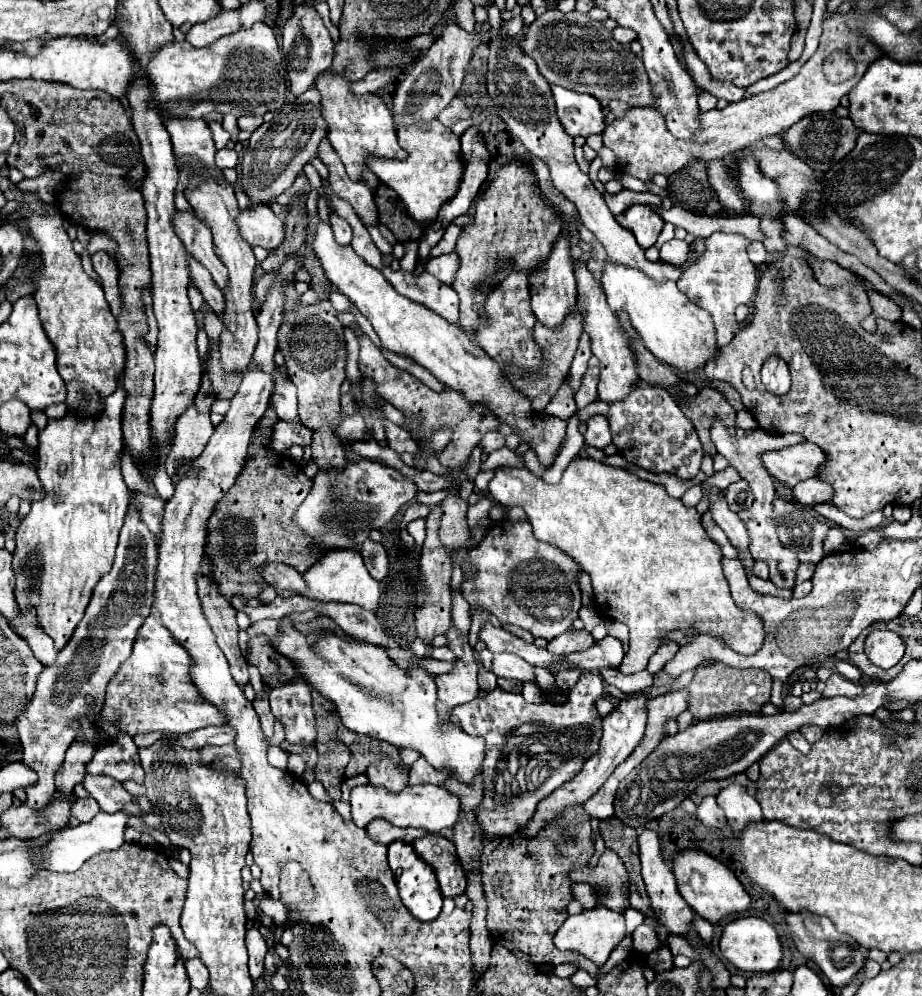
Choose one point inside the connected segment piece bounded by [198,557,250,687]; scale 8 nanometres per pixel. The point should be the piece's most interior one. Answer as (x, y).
(222, 618)

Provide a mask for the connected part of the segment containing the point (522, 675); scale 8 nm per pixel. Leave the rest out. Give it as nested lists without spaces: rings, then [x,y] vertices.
[[[496,653],[492,659],[492,673],[504,679],[534,681],[534,667],[512,653]]]

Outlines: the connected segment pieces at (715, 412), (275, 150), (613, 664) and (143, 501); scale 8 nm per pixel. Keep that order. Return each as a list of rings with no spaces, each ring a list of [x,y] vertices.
[[[706,387],[690,401],[688,407],[682,407],[682,411],[694,423],[698,437],[704,445],[704,451],[708,455],[714,455],[716,449],[712,447],[710,431],[708,431],[712,425],[712,417],[720,417],[726,427],[734,427],[734,413],[736,413],[734,407],[726,401],[726,397],[720,391]]]
[[[310,87],[304,95],[286,103],[272,121],[262,123],[248,141],[248,151],[242,163],[242,185],[250,195],[252,205],[268,203],[270,199],[284,193],[296,175],[302,171],[304,163],[316,155],[318,143],[328,135],[328,125],[320,113],[320,93]]]
[[[604,637],[598,641],[594,647],[578,653],[570,653],[568,661],[562,669],[566,667],[580,667],[590,673],[598,673],[602,669],[618,669],[624,659],[624,647],[616,637]]]
[[[132,493],[130,505],[140,513],[140,519],[148,525],[154,535],[160,535],[160,517],[164,509],[164,499],[146,497],[142,493]]]

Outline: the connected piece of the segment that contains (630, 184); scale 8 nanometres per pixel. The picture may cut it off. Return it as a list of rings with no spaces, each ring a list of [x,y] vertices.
[[[621,173],[619,180],[625,189],[629,189],[635,192],[642,192],[642,193],[648,191],[648,188],[643,181],[634,178],[626,173]]]

